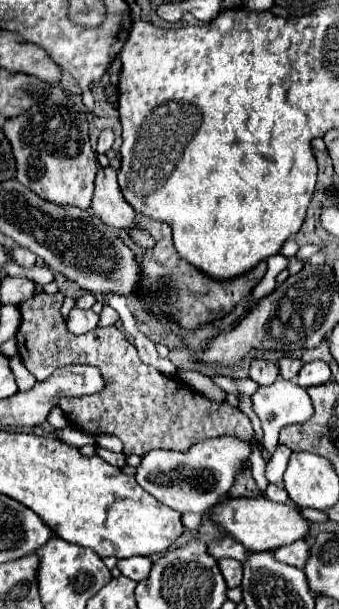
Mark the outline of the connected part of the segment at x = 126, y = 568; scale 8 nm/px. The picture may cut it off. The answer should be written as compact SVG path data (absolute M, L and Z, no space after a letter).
M145 555L119 559L119 561L117 561L117 569L119 569L125 577L129 577L129 579L133 579L133 581L141 581L141 579L145 579L145 577L149 575L149 571L151 571L151 559L145 557Z

